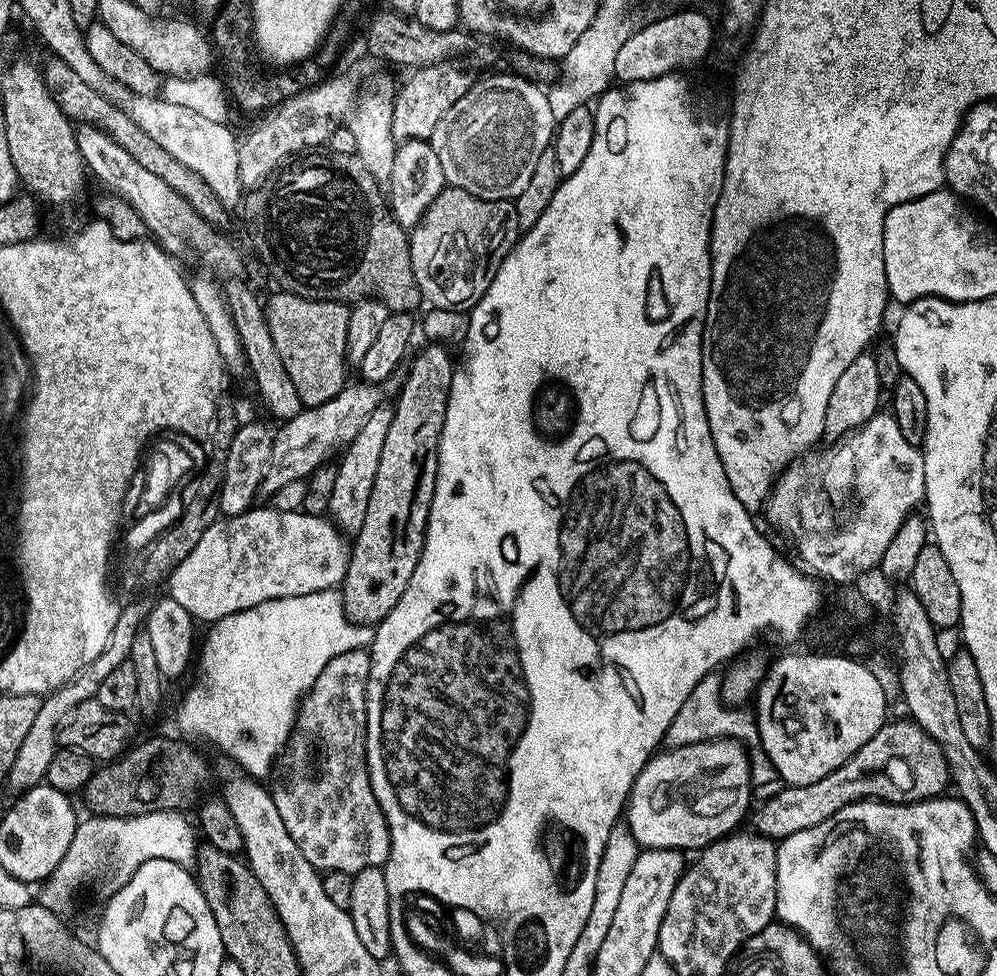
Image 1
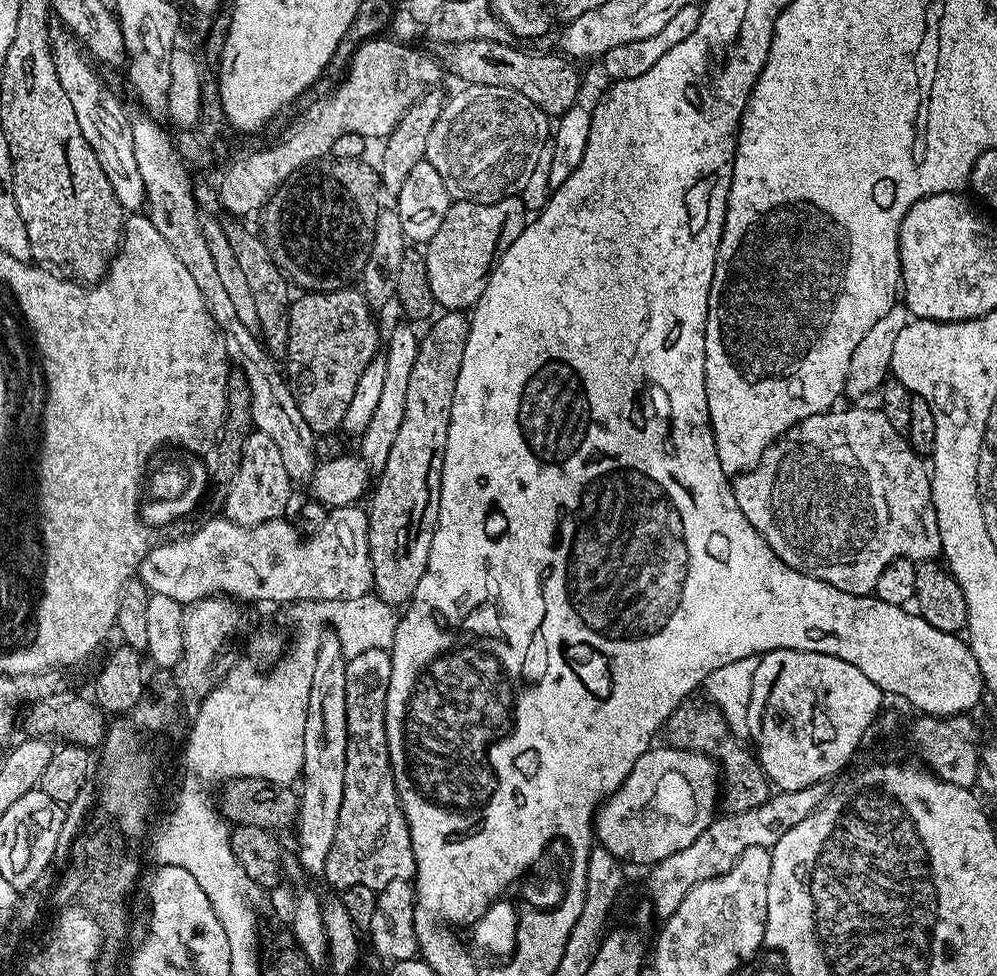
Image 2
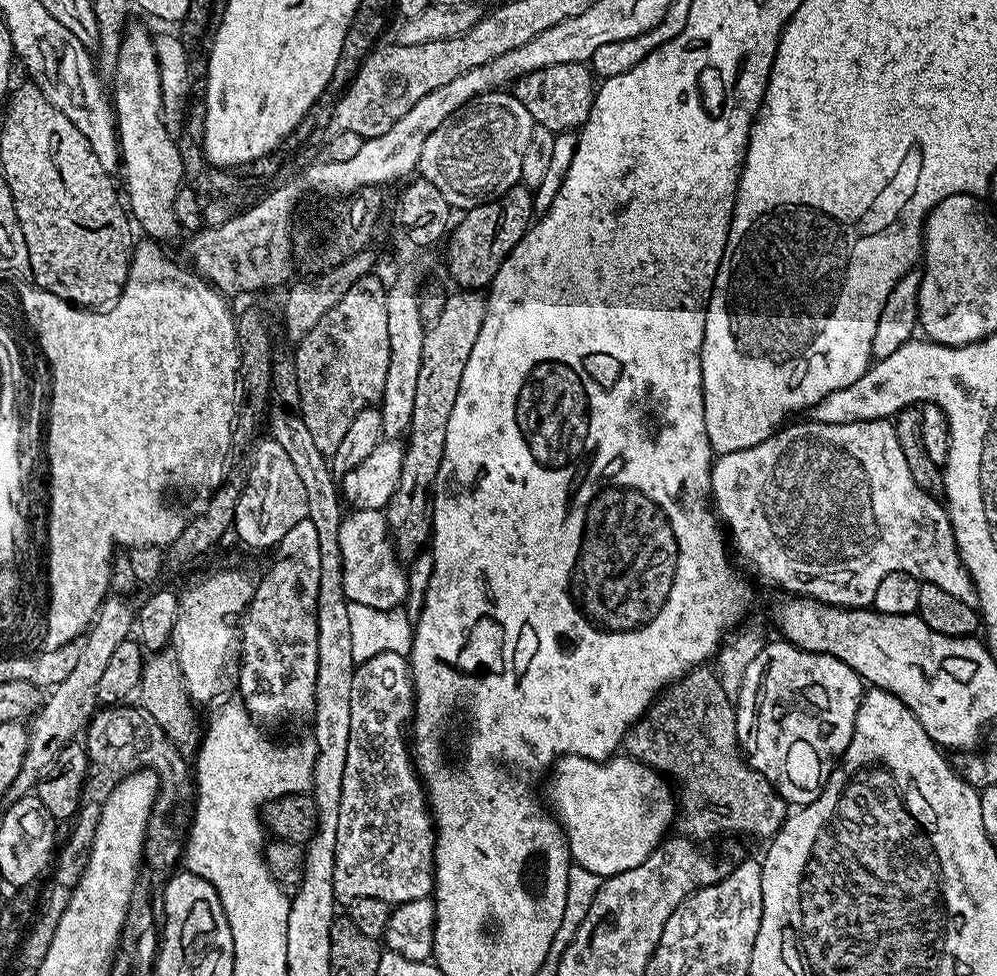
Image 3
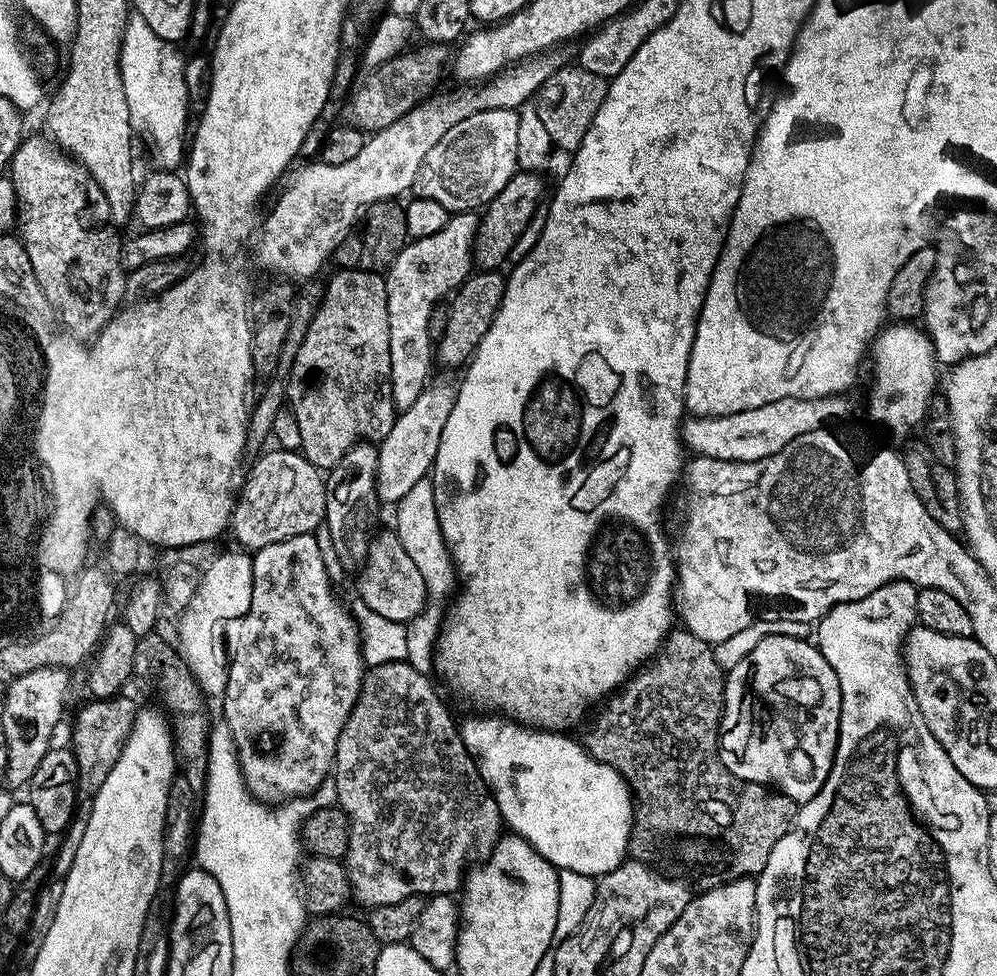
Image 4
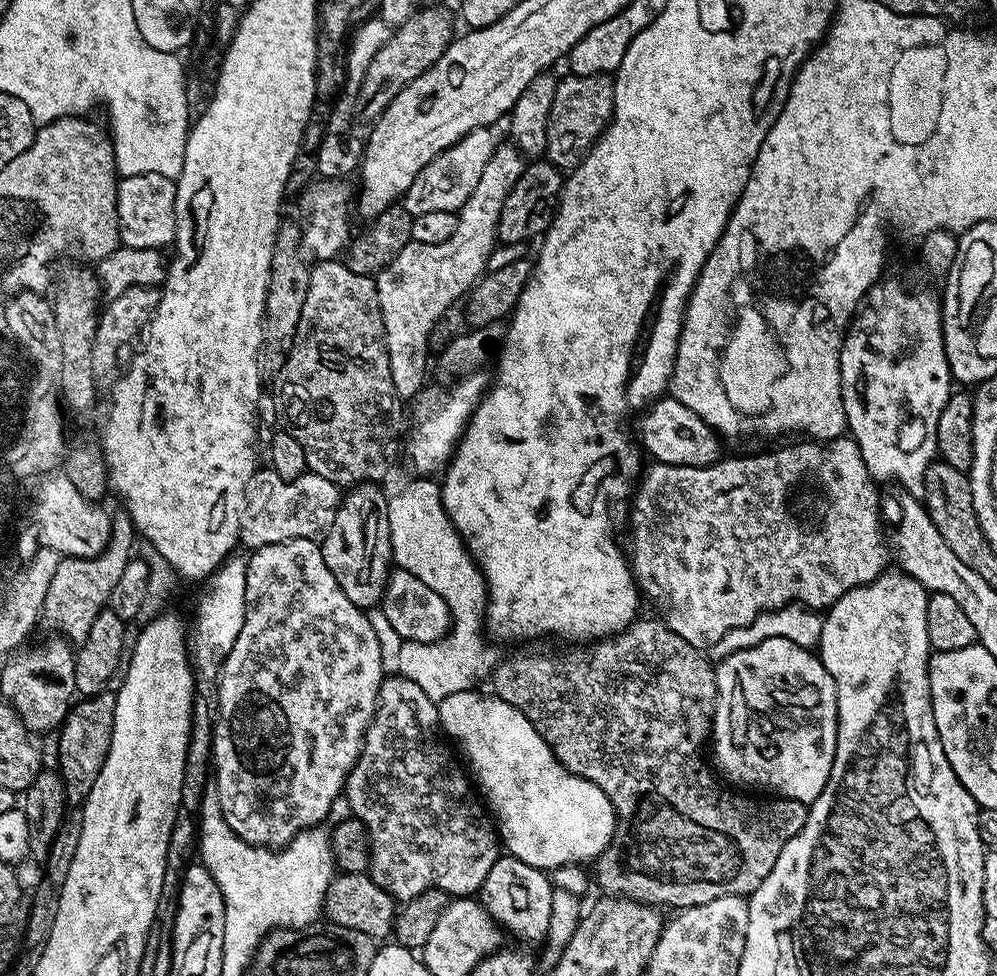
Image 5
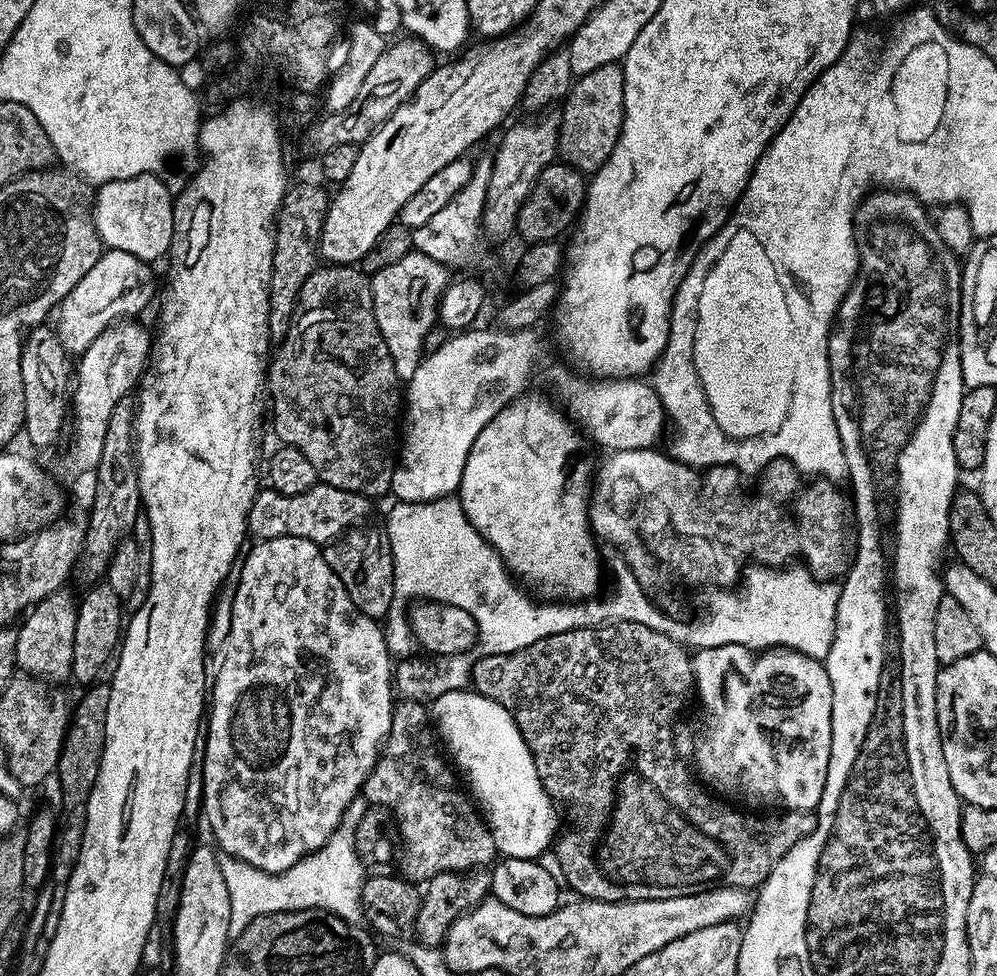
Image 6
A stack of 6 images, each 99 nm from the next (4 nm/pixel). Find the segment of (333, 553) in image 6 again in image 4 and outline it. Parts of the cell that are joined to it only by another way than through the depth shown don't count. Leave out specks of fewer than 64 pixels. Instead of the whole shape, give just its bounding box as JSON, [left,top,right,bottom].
[324,442,379,574]

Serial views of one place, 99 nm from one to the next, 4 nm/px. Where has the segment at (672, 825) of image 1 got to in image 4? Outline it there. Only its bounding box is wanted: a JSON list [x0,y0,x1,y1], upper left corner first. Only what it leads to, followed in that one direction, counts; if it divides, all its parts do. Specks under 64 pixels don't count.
[459,714,634,878]

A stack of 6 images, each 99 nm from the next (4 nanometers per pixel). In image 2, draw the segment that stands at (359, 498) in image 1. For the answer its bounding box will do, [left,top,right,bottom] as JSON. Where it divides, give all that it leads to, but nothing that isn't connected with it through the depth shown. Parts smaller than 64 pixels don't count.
[358,323,420,470]

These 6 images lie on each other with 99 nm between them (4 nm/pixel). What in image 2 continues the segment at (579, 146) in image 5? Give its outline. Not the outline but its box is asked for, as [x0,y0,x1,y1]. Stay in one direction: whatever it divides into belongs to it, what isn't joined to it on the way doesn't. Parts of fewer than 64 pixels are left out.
[438,40,581,118]

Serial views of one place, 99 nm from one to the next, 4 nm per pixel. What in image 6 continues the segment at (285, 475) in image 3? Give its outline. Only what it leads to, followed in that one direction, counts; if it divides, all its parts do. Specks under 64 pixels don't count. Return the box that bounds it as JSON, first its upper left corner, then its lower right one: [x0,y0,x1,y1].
[248,482,366,546]

